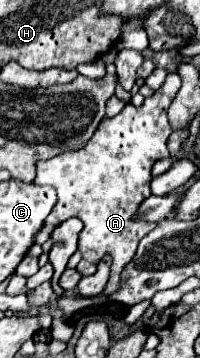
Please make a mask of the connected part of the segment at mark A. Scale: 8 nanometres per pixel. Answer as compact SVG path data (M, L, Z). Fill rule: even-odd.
M169 74L165 84L153 96L145 98L143 106L137 108L129 102L117 116L101 120L97 132L81 150L63 152L55 158L37 162L37 176L33 182L39 186L53 186L59 196L45 224L57 226L61 220L73 216L83 220L83 230L77 242L83 260L79 262L77 272L83 276L93 274L105 254L113 258L109 278L112 287L107 286L103 290L107 296L120 288L123 266L135 256L139 240L156 226L155 222L137 218L137 212L143 200L151 196L149 182L153 164L161 158L169 158L167 138L171 134L171 126L167 120L167 108L177 96L179 88L179 74Z

